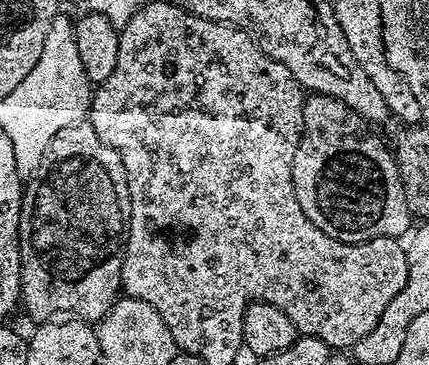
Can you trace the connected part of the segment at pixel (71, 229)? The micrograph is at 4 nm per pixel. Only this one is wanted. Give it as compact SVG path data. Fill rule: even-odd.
M87 120L77 125L62 127L54 139L50 139L50 147L46 147L46 155L42 155L42 163L27 178L24 185L24 198L20 204L20 300L25 309L36 323L43 323L67 315L72 319L79 319L89 323L98 323L112 306L116 304L122 293L120 283L120 268L124 262L124 243L128 231L128 184L126 171L122 167L122 159L114 147L106 147L102 139L98 139L98 131L89 125Z

